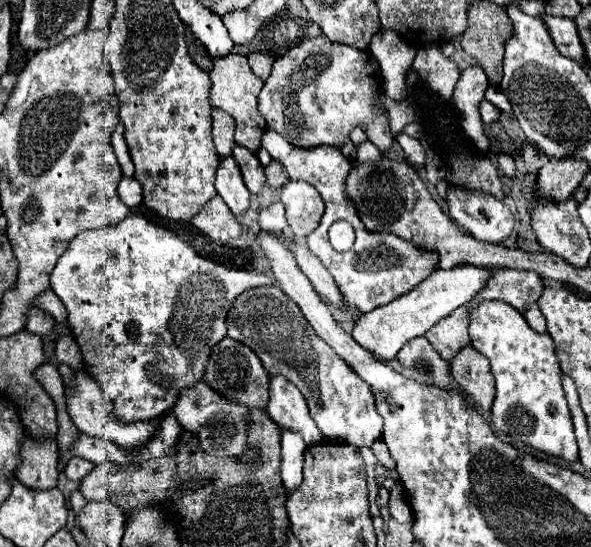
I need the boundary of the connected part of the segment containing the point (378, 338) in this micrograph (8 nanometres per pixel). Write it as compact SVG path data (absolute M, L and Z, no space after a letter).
M460 265L448 271L436 269L434 275L424 279L416 289L390 301L388 305L382 305L370 313L360 315L360 319L354 325L352 337L360 347L368 349L376 359L390 361L396 357L396 353L408 339L424 335L442 317L450 315L456 307L470 301L484 287L486 279L488 279L488 269L480 269L474 265Z

